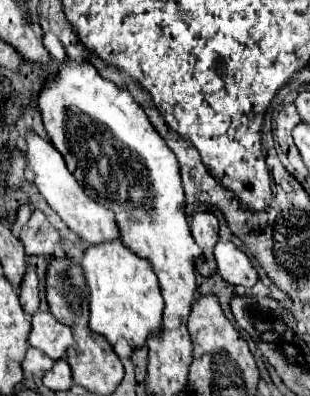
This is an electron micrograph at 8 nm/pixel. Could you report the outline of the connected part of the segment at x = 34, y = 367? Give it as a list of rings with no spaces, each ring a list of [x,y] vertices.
[[[27,347],[27,355],[25,355],[25,359],[21,361],[23,373],[35,375],[35,373],[47,371],[49,367],[53,367],[53,359],[51,359],[51,357],[47,357],[43,351],[39,351],[39,349],[35,349],[35,347]]]

